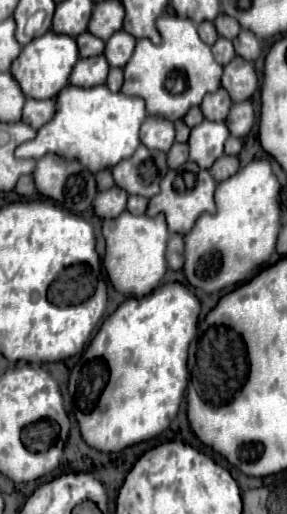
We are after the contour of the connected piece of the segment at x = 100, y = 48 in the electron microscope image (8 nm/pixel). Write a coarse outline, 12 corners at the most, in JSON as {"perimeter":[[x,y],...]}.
{"perimeter":[[90,32],[76,36],[80,58],[104,52],[104,42]]}

